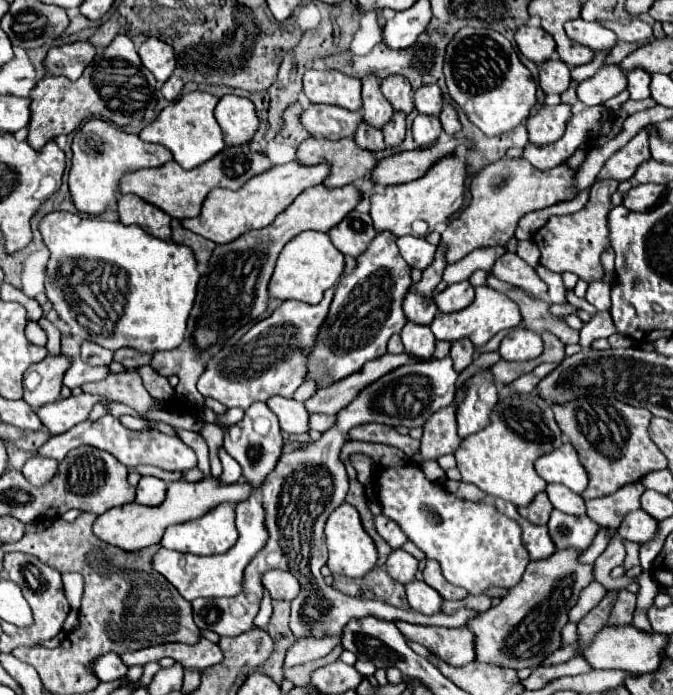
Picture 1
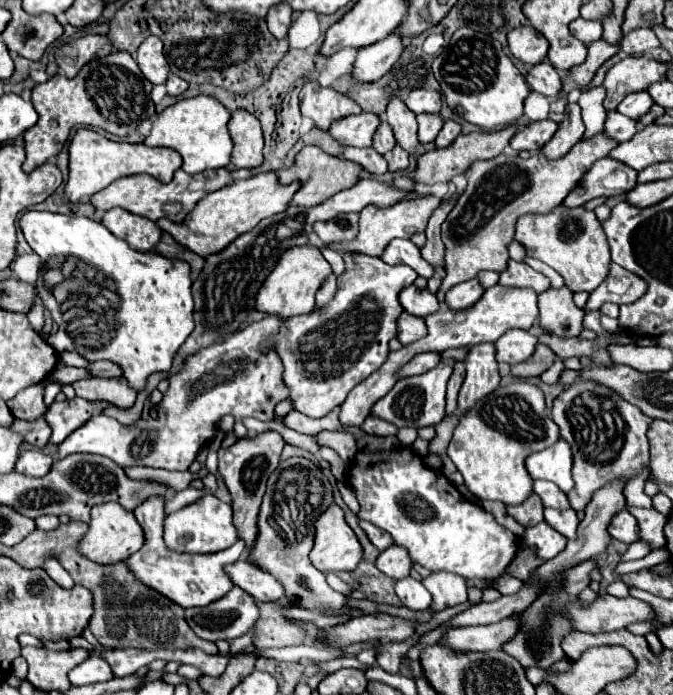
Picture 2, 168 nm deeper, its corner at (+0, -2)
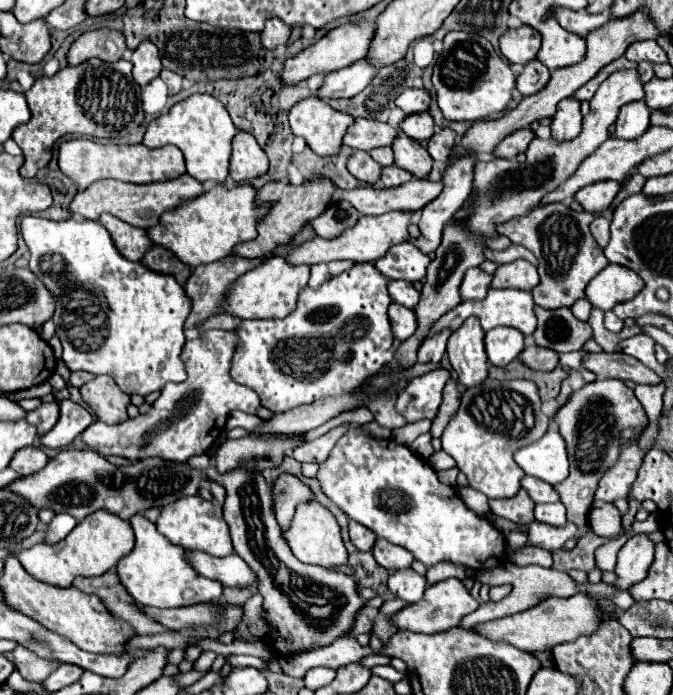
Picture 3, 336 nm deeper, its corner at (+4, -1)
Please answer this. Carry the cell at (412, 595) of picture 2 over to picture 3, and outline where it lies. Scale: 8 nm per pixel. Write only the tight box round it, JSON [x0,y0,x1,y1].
[388,568,426,604]

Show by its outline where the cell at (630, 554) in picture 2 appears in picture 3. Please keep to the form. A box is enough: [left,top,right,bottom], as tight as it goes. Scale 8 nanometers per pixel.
[596,540,616,572]

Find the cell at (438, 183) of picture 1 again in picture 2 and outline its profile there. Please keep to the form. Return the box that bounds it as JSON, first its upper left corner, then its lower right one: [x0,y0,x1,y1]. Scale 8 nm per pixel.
[330,195,442,255]

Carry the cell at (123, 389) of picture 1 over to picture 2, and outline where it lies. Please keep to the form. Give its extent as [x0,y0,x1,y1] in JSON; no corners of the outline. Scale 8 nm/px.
[72,377,136,409]

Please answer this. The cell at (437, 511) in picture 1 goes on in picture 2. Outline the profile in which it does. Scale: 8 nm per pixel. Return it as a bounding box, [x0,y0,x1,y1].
[350,447,520,581]

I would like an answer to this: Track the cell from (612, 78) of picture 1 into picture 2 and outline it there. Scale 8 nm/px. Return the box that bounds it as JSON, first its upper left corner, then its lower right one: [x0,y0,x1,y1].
[578,87,606,139]

